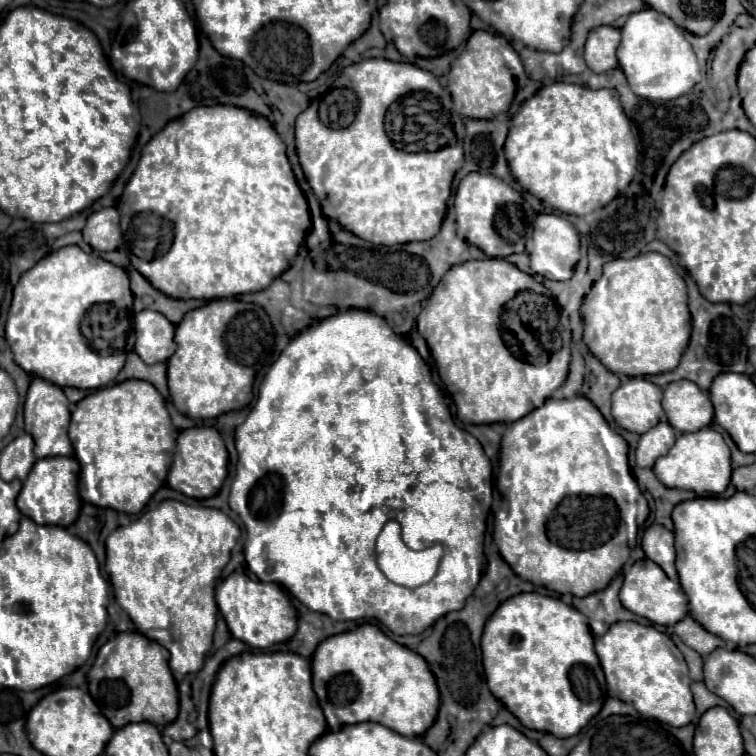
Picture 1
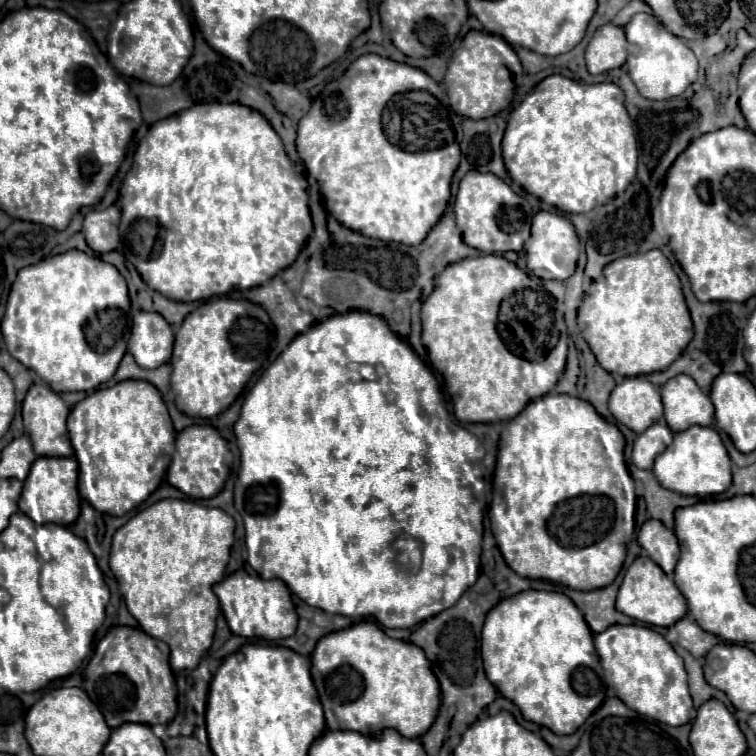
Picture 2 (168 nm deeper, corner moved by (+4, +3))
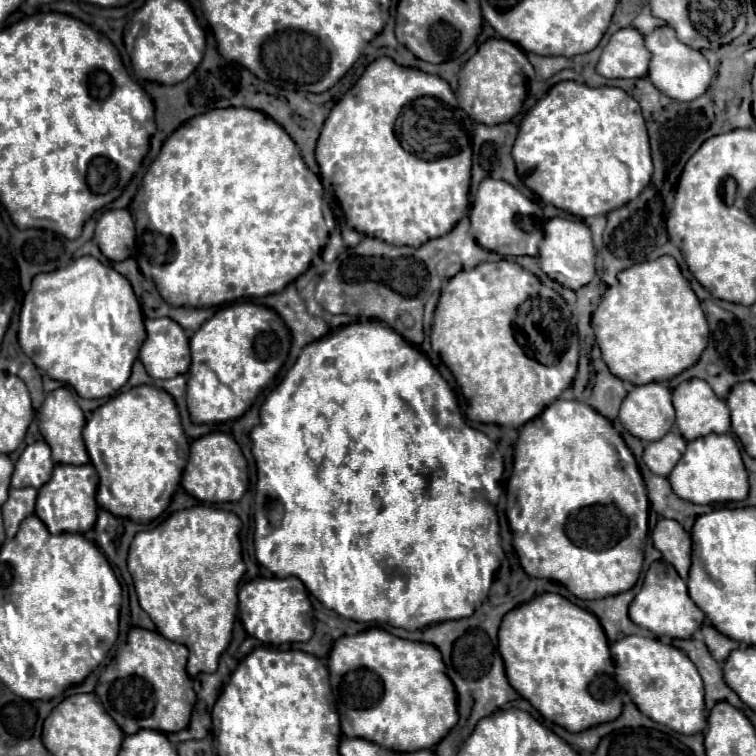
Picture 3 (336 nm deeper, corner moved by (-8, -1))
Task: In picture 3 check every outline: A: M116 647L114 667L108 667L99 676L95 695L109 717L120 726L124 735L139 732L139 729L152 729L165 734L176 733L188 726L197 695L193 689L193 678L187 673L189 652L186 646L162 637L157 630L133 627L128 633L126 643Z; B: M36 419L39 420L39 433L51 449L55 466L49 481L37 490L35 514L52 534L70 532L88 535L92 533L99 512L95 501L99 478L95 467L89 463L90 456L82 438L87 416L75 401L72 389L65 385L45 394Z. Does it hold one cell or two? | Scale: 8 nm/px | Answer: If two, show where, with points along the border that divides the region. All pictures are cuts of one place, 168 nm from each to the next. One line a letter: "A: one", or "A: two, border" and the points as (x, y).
A: one
B: two, border (88, 462), (84, 464), (55, 464)

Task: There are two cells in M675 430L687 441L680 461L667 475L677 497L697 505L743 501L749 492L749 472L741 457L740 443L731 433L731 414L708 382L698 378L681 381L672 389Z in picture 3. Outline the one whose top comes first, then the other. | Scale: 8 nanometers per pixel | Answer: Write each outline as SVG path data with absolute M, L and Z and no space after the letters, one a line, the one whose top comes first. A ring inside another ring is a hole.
M698 378L681 381L672 389L671 394L675 409L675 430L687 442L705 437L709 433L731 433L731 414L725 400L714 394L708 382Z
M709 433L687 442L685 453L667 475L674 493L697 505L743 501L749 492L749 472L742 460L741 449L732 433Z

